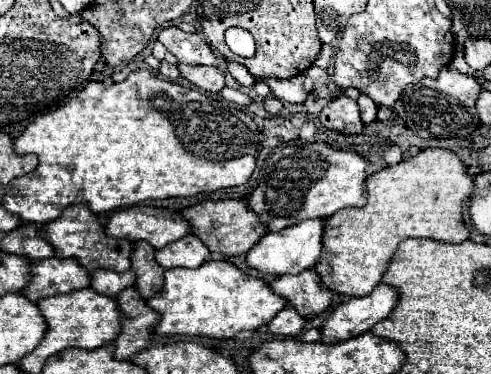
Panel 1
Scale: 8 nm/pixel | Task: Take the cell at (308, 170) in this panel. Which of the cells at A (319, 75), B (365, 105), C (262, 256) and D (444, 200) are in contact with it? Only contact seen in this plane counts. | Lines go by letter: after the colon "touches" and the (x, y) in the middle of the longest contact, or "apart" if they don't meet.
A: apart
B: apart
C: touches (298, 222)
D: touches (353, 206)

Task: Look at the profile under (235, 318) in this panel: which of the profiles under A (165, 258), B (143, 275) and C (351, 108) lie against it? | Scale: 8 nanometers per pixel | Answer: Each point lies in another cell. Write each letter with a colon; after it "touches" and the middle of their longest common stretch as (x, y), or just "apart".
A: touches (190, 267)
B: touches (162, 288)
C: apart

